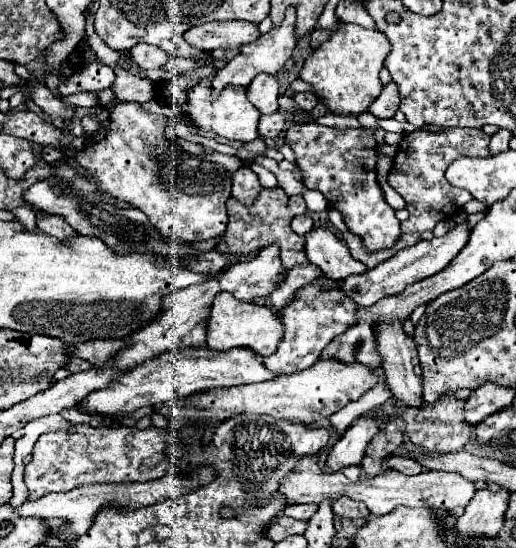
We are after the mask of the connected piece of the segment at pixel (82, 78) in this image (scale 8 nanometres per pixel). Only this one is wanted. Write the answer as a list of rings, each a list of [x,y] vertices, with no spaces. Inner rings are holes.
[[[92,62],[78,70],[76,74],[72,74],[68,82],[60,84],[58,92],[62,96],[79,92],[98,92],[104,88],[110,88],[112,82],[114,82],[114,70],[108,68],[106,64]]]

